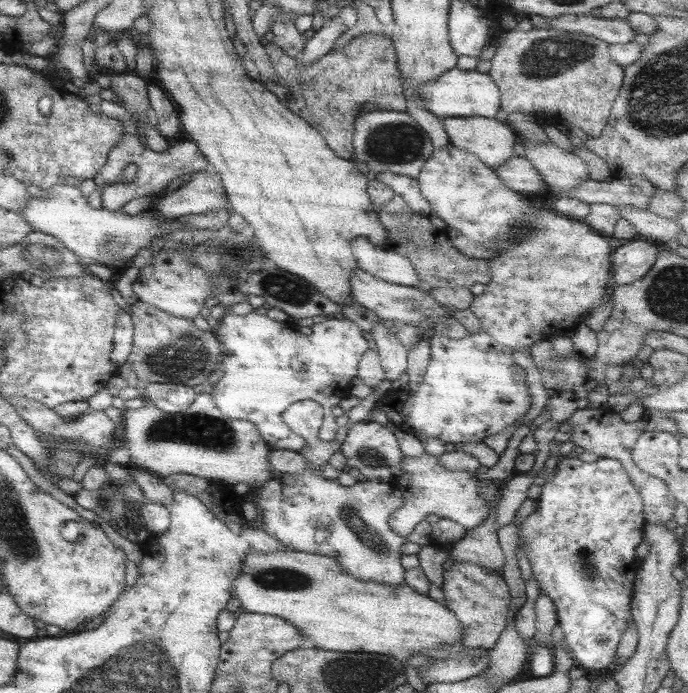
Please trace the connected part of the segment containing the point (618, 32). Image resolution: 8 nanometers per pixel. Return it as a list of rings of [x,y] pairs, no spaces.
[[[584,14],[556,16],[551,18],[550,24],[556,30],[593,36],[609,45],[626,44],[633,40],[636,33],[628,19],[604,19]]]

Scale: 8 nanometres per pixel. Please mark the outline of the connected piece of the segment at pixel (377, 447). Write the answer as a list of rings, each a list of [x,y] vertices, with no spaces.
[[[368,420],[354,424],[348,430],[347,436],[339,446],[339,451],[345,456],[346,464],[356,468],[365,476],[364,480],[380,479],[394,482],[400,476],[400,463],[403,457],[396,435],[387,427]]]

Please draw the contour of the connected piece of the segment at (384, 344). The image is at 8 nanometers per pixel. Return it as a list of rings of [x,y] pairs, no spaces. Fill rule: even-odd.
[[[382,322],[374,325],[370,333],[376,342],[377,354],[384,369],[385,378],[396,385],[397,378],[402,376],[407,369],[406,348],[396,339],[391,329],[384,327]]]

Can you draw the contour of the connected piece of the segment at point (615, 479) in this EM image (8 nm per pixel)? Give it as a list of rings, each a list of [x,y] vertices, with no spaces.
[[[566,456],[557,464],[554,471],[553,478],[542,485],[540,497],[536,499],[536,510],[521,522],[519,526],[519,539],[521,540],[521,544],[525,546],[526,555],[528,555],[532,567],[532,576],[538,583],[540,591],[554,601],[557,610],[557,622],[562,627],[566,642],[565,646],[571,652],[571,657],[579,667],[587,671],[590,670],[592,673],[597,673],[606,669],[612,662],[617,662],[617,646],[623,637],[627,624],[630,622],[633,582],[637,573],[637,566],[639,565],[636,547],[644,539],[643,528],[646,523],[643,515],[642,497],[629,479],[626,469],[619,463],[619,460],[614,460],[613,458],[599,457],[594,462],[584,462],[580,458]]]

